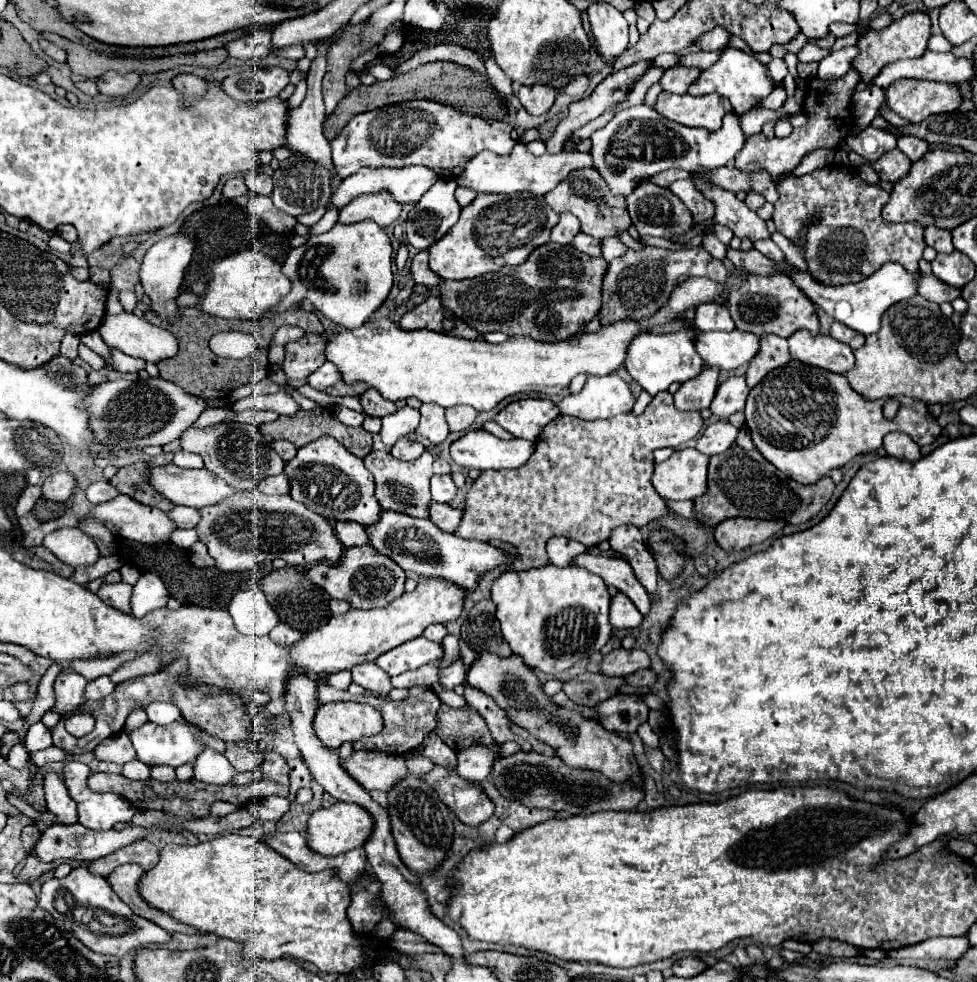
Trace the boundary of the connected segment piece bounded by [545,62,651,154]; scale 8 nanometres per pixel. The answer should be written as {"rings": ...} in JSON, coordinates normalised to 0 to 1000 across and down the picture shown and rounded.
{"rings":[[[654,63],[654,65],[648,65],[646,69],[640,69],[640,71],[634,71],[634,73],[625,73],[615,86],[611,86],[611,90],[609,90],[601,100],[586,104],[586,106],[582,108],[582,116],[574,122],[574,126],[570,128],[566,141],[562,141],[562,143],[558,145],[558,147],[560,147],[560,155],[562,155],[562,157],[574,155],[578,143],[584,141],[584,134],[586,134],[589,130],[595,130],[597,126],[601,126],[601,124],[605,124],[605,122],[613,120],[619,112],[623,112],[623,110],[627,110],[627,108],[640,104],[640,102],[644,100],[644,96],[648,94],[648,88],[652,86],[652,81],[654,81],[664,69],[666,69],[666,63]]]}

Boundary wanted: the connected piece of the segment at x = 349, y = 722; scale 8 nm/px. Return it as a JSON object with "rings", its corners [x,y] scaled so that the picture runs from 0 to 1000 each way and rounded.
{"rings":[[[337,715],[327,717],[320,741],[324,752],[337,764],[345,764],[351,756],[363,756],[369,749],[388,747],[392,743],[392,731],[378,717]]]}

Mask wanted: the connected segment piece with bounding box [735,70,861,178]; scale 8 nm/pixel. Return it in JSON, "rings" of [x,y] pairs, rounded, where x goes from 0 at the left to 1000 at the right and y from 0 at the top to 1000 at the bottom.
{"rings":[[[871,71],[865,77],[861,77],[859,81],[855,81],[853,86],[846,86],[838,79],[828,81],[826,88],[826,96],[824,96],[824,108],[826,108],[826,118],[828,124],[822,130],[814,130],[810,134],[808,141],[783,141],[779,134],[773,138],[765,141],[763,151],[756,155],[756,159],[752,161],[752,171],[760,173],[760,175],[777,175],[783,173],[787,175],[791,181],[810,175],[824,157],[836,153],[836,151],[857,151],[859,145],[871,134],[871,98],[873,92],[877,88],[877,84],[881,81],[879,73]]]}

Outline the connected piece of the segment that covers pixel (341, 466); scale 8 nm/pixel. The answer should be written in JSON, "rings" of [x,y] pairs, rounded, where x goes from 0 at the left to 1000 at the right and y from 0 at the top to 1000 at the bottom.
{"rings":[[[329,444],[304,458],[304,464],[292,470],[290,483],[298,493],[298,507],[312,513],[318,521],[337,532],[359,530],[367,534],[382,534],[388,530],[388,511],[384,507],[382,483],[372,475],[372,468],[359,462],[341,444]]]}

